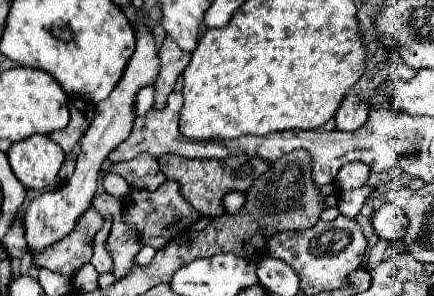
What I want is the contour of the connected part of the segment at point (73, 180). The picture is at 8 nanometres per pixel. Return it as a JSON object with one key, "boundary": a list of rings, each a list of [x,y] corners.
{"boundary":[[[137,26],[137,28],[139,28],[137,48],[127,64],[127,70],[123,72],[123,78],[117,82],[115,90],[103,102],[97,104],[95,118],[81,140],[81,154],[77,156],[73,176],[61,188],[55,188],[55,190],[49,190],[49,192],[43,192],[41,196],[37,196],[29,204],[27,212],[23,214],[25,238],[27,238],[27,244],[29,244],[29,250],[33,256],[41,254],[47,246],[51,246],[51,244],[59,242],[63,236],[67,236],[77,226],[77,220],[83,216],[83,212],[89,210],[91,200],[95,198],[95,192],[97,192],[97,178],[99,178],[101,164],[105,162],[109,152],[129,136],[129,132],[133,128],[133,120],[135,120],[133,100],[135,100],[137,90],[147,84],[153,84],[157,78],[159,58],[157,58],[157,48],[155,48],[153,36],[151,36],[151,32],[147,32],[145,26]]]}

